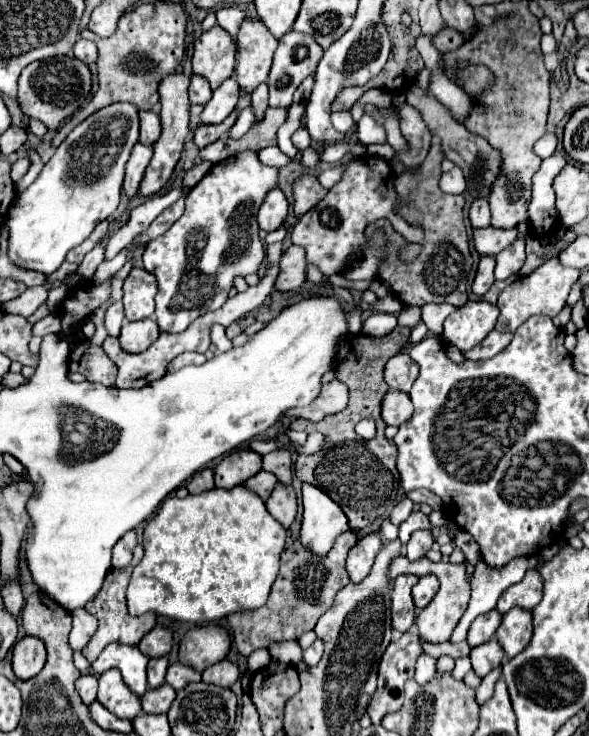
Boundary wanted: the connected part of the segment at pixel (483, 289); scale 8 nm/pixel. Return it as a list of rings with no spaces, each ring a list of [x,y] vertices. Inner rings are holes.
[[[482,256],[480,264],[478,264],[478,272],[472,284],[472,292],[476,296],[484,296],[488,292],[488,288],[494,284],[494,258],[492,256]]]

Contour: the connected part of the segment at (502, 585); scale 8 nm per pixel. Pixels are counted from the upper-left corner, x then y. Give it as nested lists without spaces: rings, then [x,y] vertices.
[[[534,554],[534,556],[520,556],[520,558],[514,558],[508,566],[504,568],[492,568],[488,566],[486,562],[478,562],[476,568],[474,568],[474,574],[470,578],[470,588],[472,588],[472,596],[470,596],[470,602],[468,602],[468,608],[464,612],[464,616],[460,618],[458,626],[454,628],[454,634],[450,638],[452,644],[458,644],[466,638],[468,634],[468,628],[472,624],[472,620],[478,616],[478,614],[484,614],[488,610],[492,610],[500,598],[500,594],[520,582],[526,574],[526,570],[530,568],[538,568],[540,564],[540,556]]]

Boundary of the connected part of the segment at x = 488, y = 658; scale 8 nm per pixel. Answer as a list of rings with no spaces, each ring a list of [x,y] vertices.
[[[488,640],[486,644],[482,646],[476,646],[472,652],[470,652],[470,662],[472,662],[472,670],[484,678],[492,668],[500,666],[502,664],[502,658],[504,658],[504,650],[502,646],[498,644],[498,640]]]

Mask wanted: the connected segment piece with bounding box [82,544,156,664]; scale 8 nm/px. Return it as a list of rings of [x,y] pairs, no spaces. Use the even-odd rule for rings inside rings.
[[[138,544],[138,546],[134,548],[134,560],[132,560],[132,564],[126,566],[126,568],[120,568],[120,570],[110,570],[108,576],[106,576],[106,580],[104,580],[102,590],[96,594],[96,598],[92,598],[92,600],[86,604],[88,612],[94,614],[94,616],[98,618],[98,622],[100,622],[100,626],[98,626],[96,634],[92,636],[90,644],[82,650],[84,656],[86,656],[86,660],[88,660],[90,664],[100,656],[100,652],[102,652],[108,644],[120,642],[120,644],[136,646],[136,644],[156,626],[156,616],[154,616],[154,614],[144,614],[144,616],[138,616],[138,618],[132,618],[132,616],[128,614],[128,610],[126,610],[126,588],[128,588],[128,580],[130,580],[130,574],[132,574],[132,570],[134,570],[134,566],[142,560],[142,554],[144,554],[144,550],[142,550],[142,546]]]

